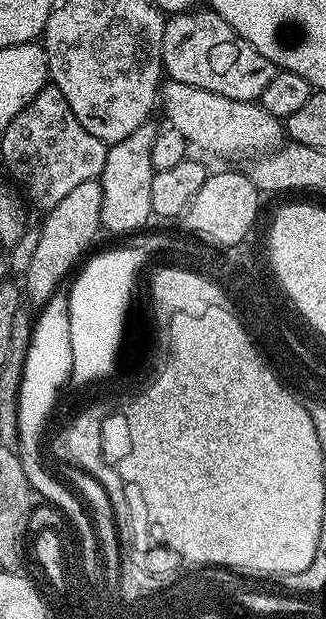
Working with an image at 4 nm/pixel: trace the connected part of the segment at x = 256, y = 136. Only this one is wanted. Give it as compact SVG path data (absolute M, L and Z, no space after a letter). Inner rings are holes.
M167 80L160 89L160 109L166 112L169 128L180 131L184 135L187 146L203 149L214 157L242 157L248 153L265 155L281 148L285 142L285 128L279 118L272 116L257 102L237 101L224 95L216 95L212 91L204 91L192 87L188 83Z

